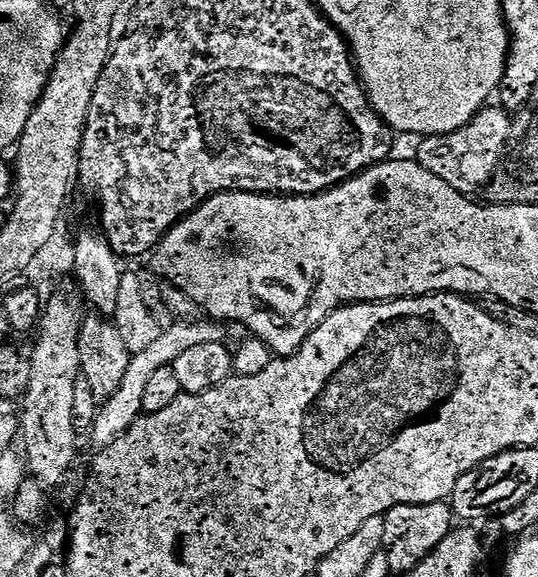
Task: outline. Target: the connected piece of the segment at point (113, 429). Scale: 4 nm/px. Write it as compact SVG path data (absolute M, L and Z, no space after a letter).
M175 320L170 324L172 326L164 325L160 329L157 340L153 340L149 348L131 355L131 363L129 369L125 371L125 378L121 380L121 386L117 388L117 392L113 392L111 398L98 407L99 415L95 418L95 438L99 444L114 442L119 435L126 434L127 429L141 417L145 400L145 384L149 384L149 379L156 374L157 368L171 366L177 360L177 356L182 356L186 350L192 349L196 344L217 344L228 341L228 327L215 320L193 322Z

